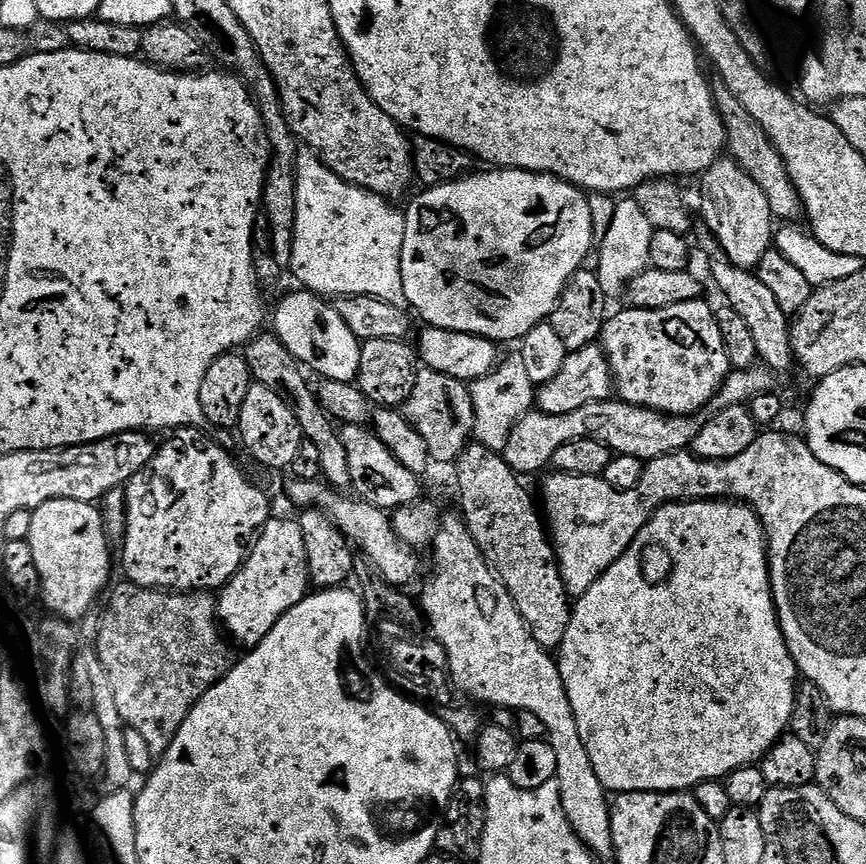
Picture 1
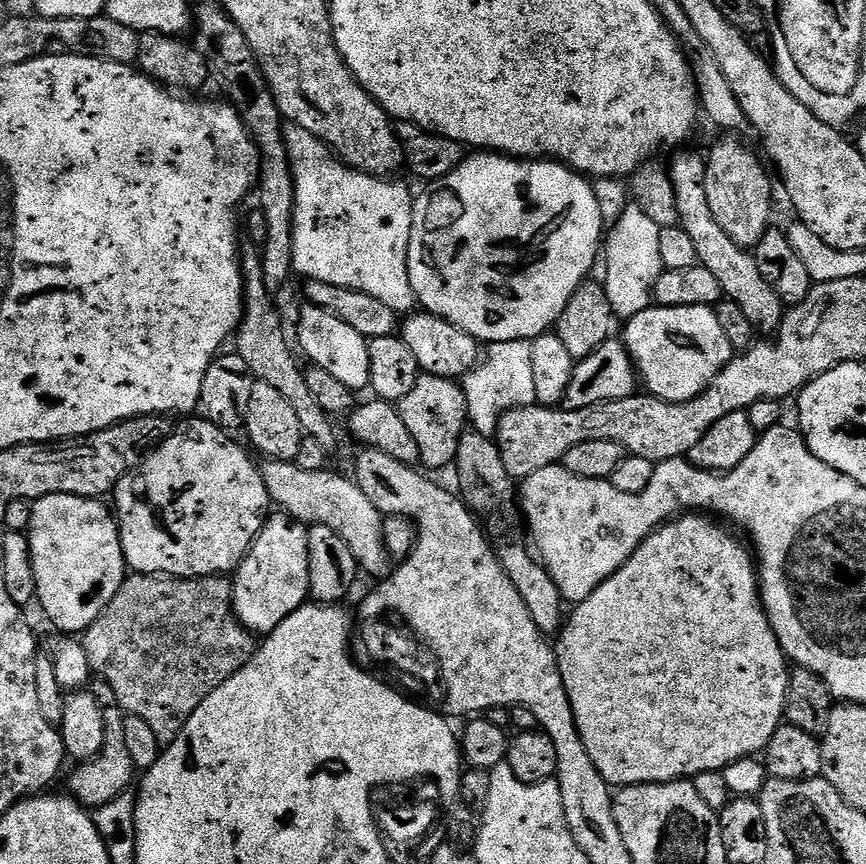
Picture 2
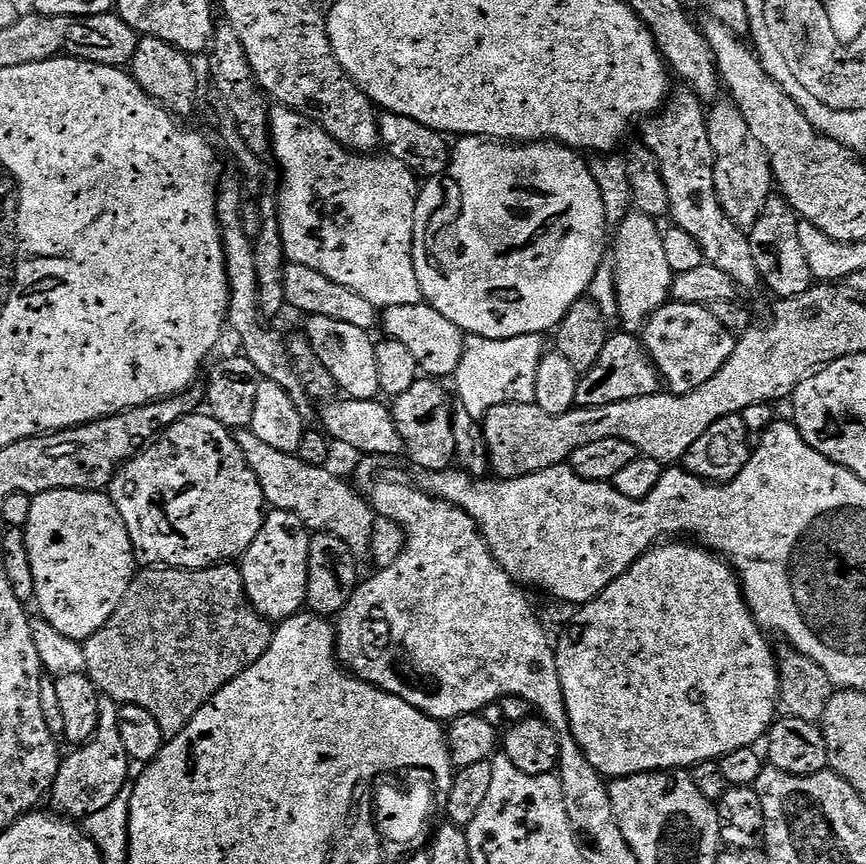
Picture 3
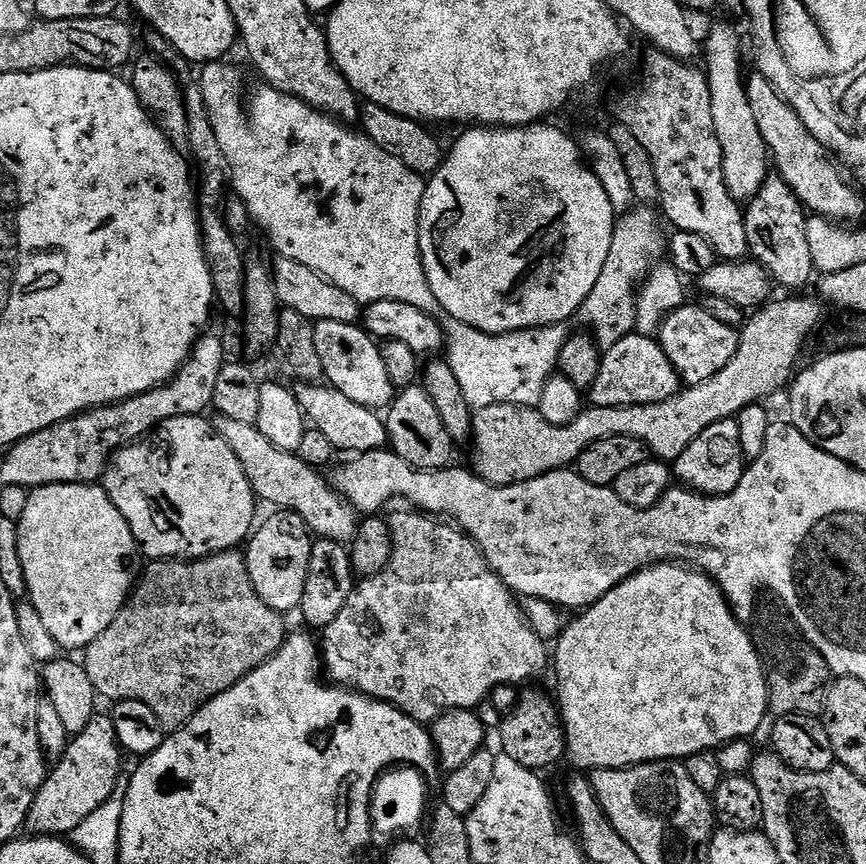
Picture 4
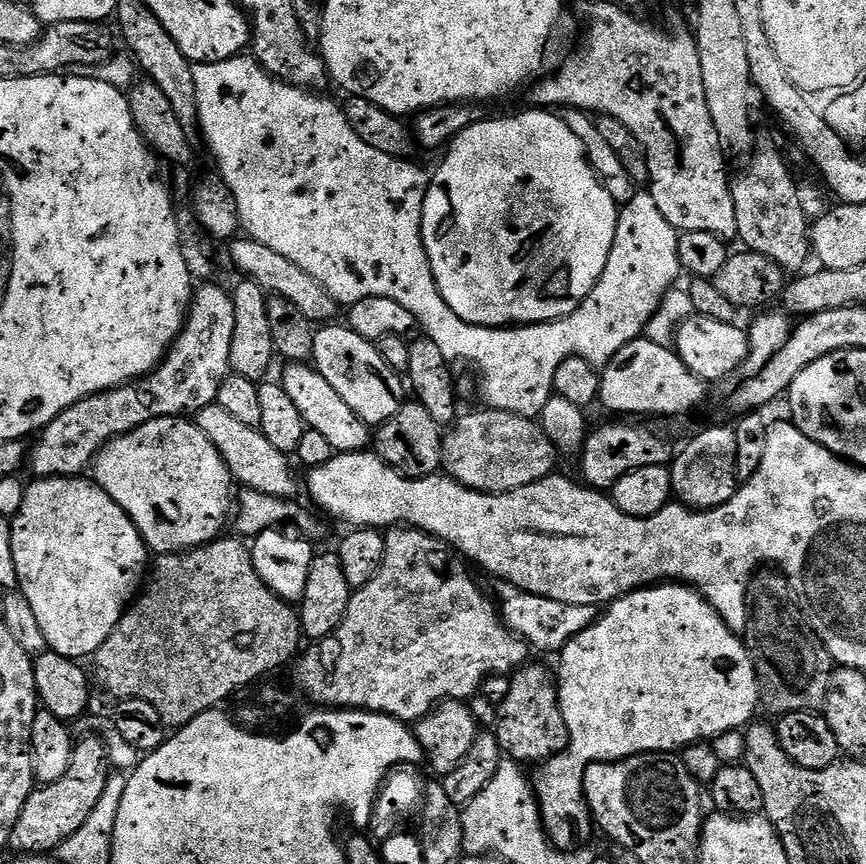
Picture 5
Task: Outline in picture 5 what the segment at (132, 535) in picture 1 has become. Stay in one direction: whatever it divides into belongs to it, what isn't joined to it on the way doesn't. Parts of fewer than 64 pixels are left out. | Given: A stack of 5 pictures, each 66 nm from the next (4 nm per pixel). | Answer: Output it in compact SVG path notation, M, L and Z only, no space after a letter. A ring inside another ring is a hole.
M183 416L154 418L114 438L96 455L90 472L94 477L94 483L102 490L106 490L106 494L115 496L118 506L126 510L126 514L142 534L144 545L152 554L183 552L189 548L200 548L211 540L221 539L223 532L220 531L223 530L227 520L229 523L230 513L234 508L232 471L218 454L214 442L206 438L204 431L192 418Z

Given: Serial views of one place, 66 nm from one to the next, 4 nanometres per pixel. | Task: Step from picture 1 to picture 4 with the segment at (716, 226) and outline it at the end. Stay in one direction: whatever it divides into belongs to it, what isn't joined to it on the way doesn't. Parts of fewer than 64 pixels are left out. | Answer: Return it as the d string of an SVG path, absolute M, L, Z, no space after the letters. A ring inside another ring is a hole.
M716 24L708 32L708 41L702 44L702 61L706 69L710 88L710 114L714 118L714 134L718 138L718 146L722 146L722 174L732 197L738 202L752 200L770 175L770 157L768 147L758 130L758 122L754 119L754 110L750 110L750 100L746 87L746 72L740 69L740 36L728 24Z

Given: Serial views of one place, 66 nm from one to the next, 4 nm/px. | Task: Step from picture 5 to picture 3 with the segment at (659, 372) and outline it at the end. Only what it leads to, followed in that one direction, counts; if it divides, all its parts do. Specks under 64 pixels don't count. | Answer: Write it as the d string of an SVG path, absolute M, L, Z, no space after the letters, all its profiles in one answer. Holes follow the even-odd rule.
M623 330L609 335L606 346L602 346L602 354L598 362L583 373L578 382L576 395L577 408L590 406L610 406L610 402L622 402L630 398L646 398L661 391L662 381L656 365L652 363L647 348L644 347L639 335Z

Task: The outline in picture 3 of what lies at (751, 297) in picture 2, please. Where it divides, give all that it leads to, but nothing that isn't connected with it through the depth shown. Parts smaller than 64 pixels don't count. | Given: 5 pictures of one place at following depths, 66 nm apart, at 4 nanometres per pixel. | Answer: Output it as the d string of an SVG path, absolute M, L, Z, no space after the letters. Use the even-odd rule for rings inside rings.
M691 90L683 91L673 91L662 111L643 121L642 143L654 154L662 170L666 194L670 194L671 223L686 230L686 234L690 234L690 238L694 238L694 242L702 246L705 261L718 266L722 274L730 274L737 289L744 291L745 288L752 292L756 287L761 287L762 281L758 266L754 266L754 253L750 250L745 229L739 228L718 202L718 190L714 186L716 159L710 146L705 105L701 104Z

